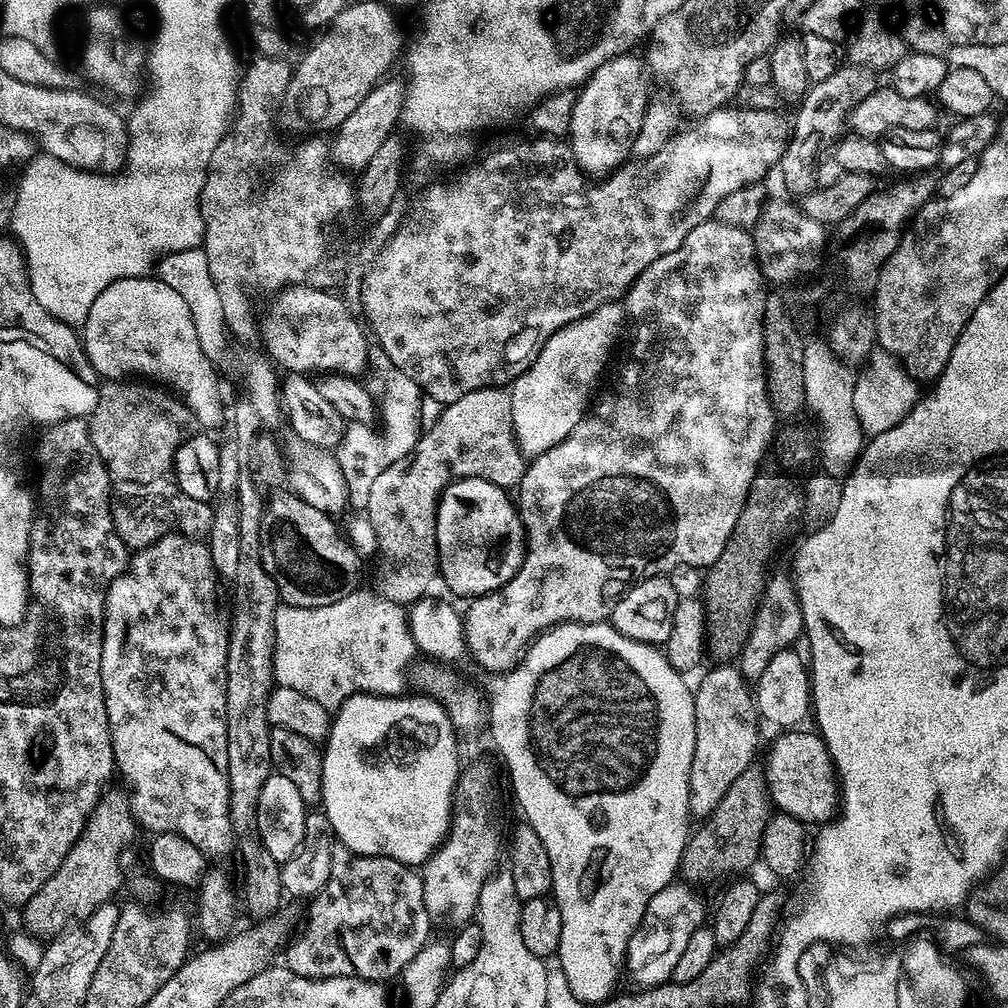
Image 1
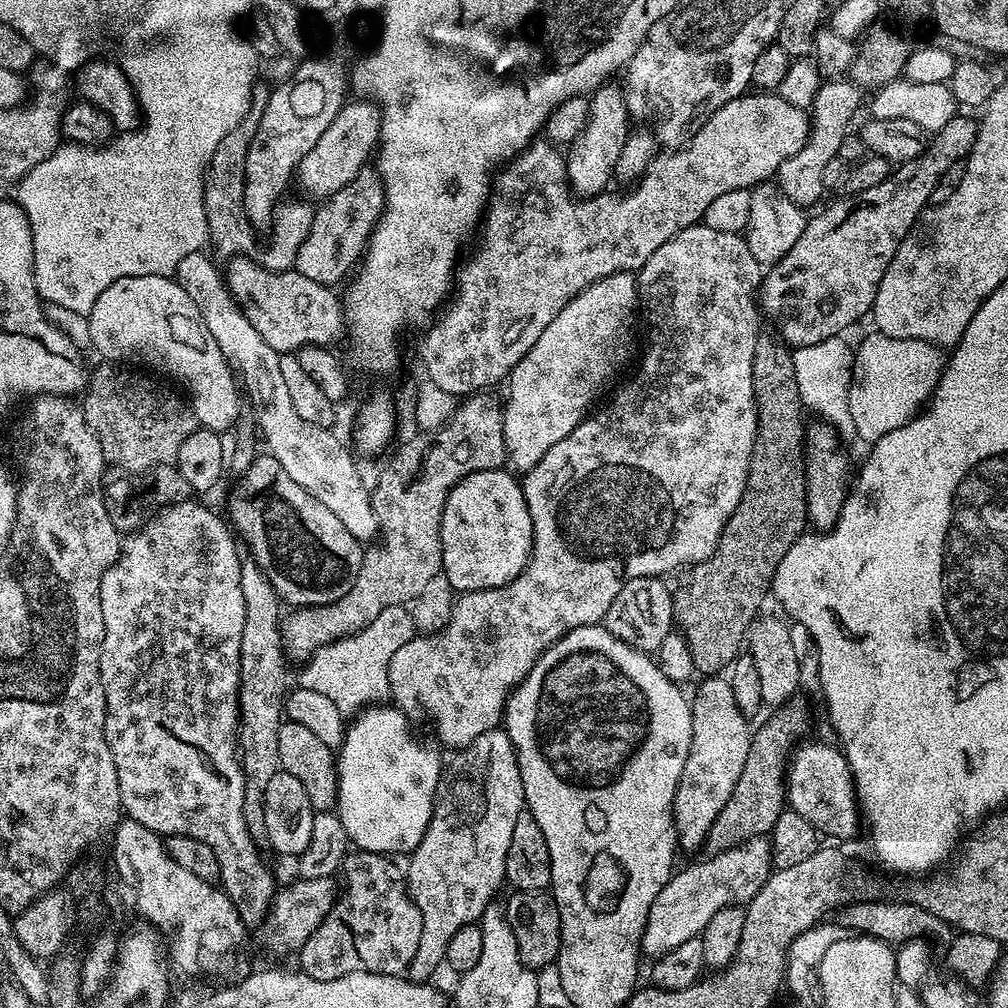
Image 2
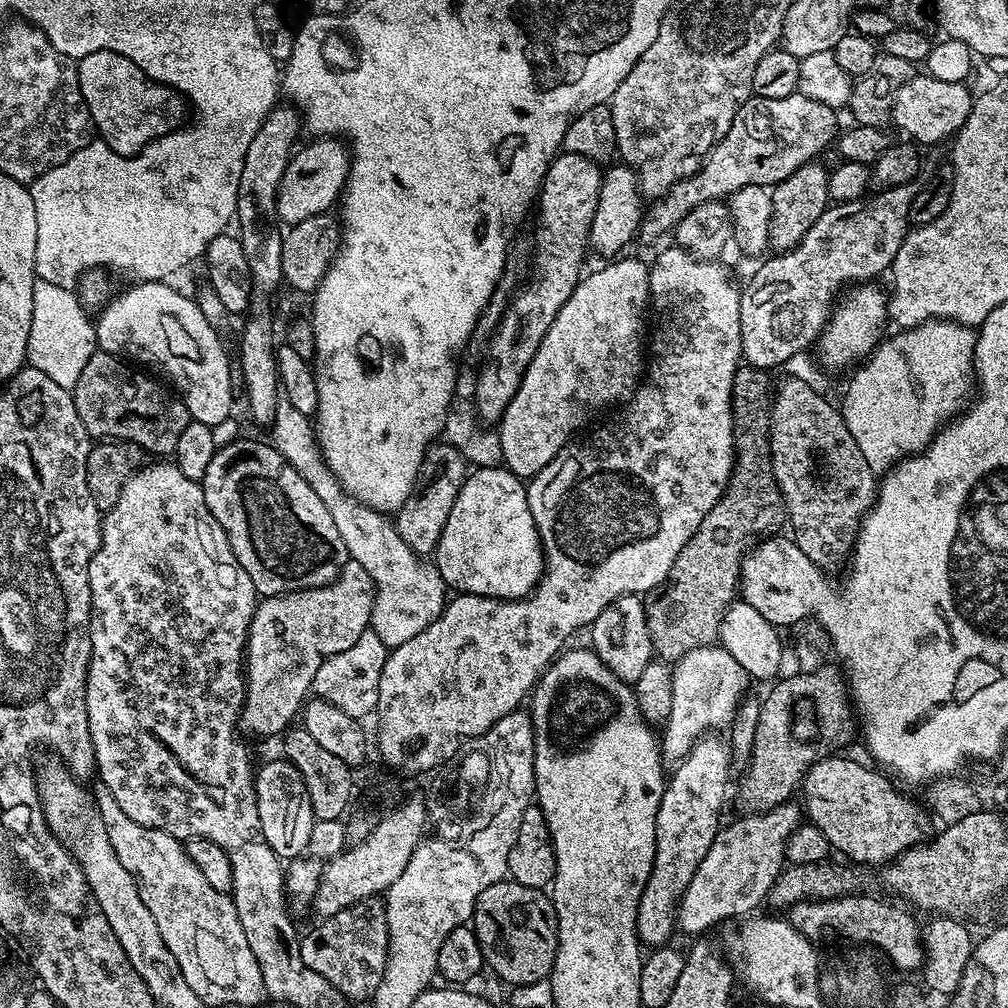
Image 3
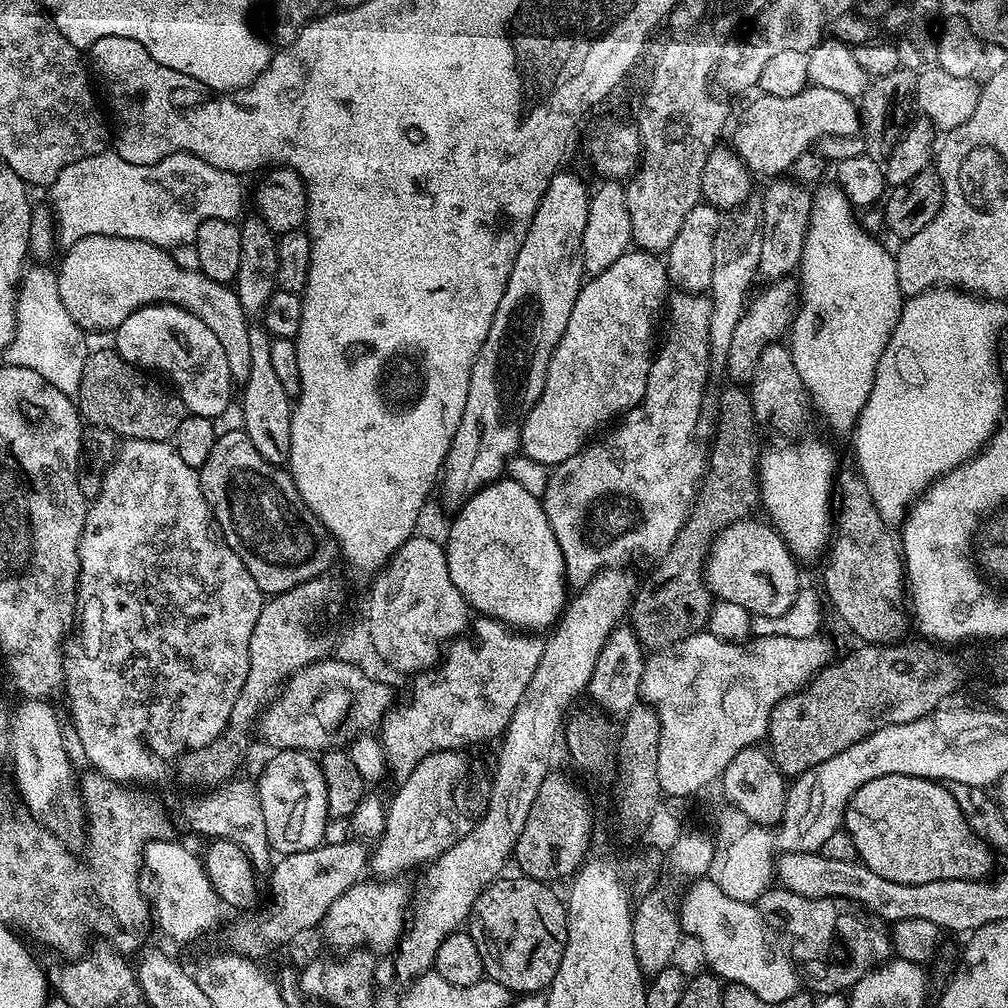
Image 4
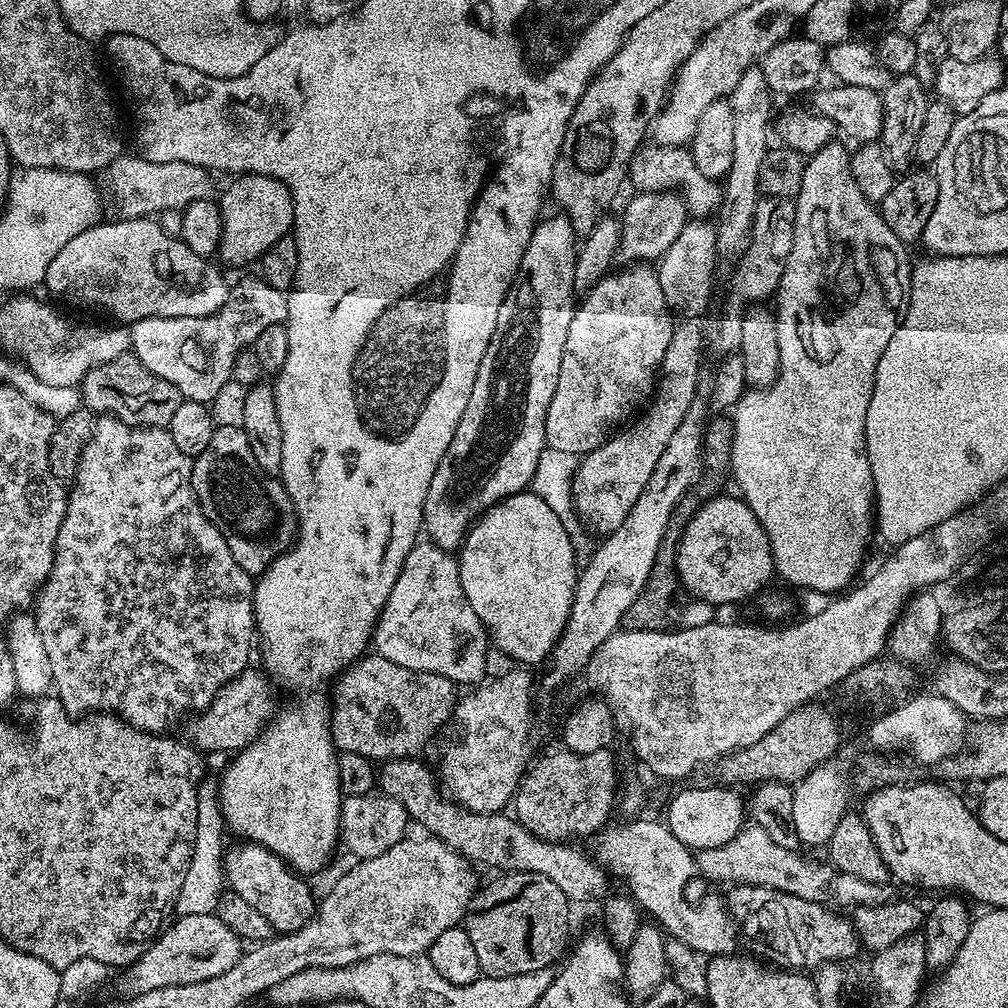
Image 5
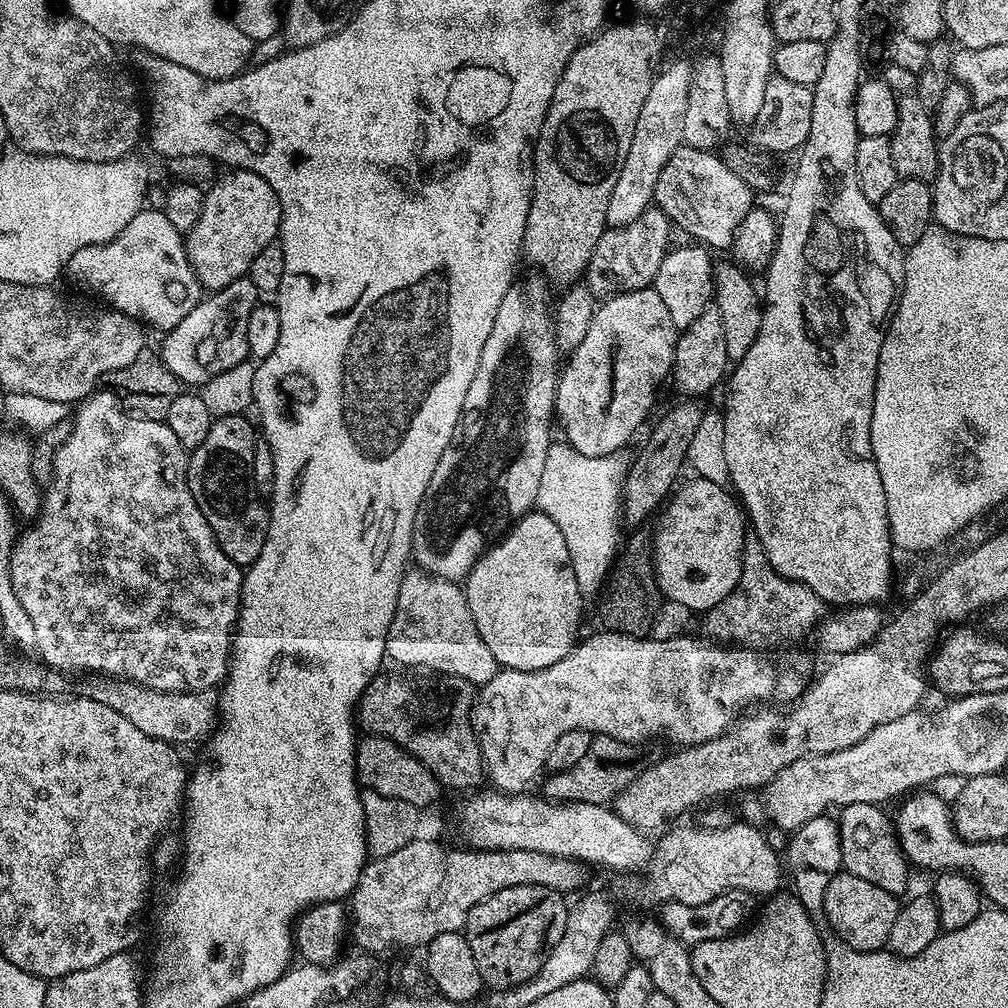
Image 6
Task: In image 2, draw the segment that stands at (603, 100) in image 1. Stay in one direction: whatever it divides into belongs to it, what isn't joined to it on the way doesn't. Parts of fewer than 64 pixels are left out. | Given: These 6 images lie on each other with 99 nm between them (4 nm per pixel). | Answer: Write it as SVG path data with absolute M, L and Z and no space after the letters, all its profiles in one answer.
M609 82L591 93L588 123L566 152L568 182L571 191L580 198L597 196L609 187L608 183L613 183L618 154L622 154L622 146L626 146L626 138L630 135L630 117L624 101L624 88L615 88L614 85Z

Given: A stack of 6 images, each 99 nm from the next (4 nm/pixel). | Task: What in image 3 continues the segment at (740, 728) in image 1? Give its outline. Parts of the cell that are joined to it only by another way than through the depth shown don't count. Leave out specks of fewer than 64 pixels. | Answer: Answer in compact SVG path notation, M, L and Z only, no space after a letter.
M709 735L693 745L688 755L675 767L676 774L673 778L671 775L662 794L662 802L656 815L656 857L636 915L636 932L640 936L641 945L664 946L671 941L668 939L671 938L672 931L676 932L678 928L677 909L680 900L722 828L720 815L724 812L724 799L728 796L728 775L732 772L734 761L729 741L724 738L720 741L716 736L719 735Z

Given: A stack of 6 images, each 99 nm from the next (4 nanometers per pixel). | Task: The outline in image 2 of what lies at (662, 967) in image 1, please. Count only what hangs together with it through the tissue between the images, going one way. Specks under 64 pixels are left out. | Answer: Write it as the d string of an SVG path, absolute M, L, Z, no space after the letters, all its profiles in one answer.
M756 837L744 844L707 857L708 860L692 864L673 873L659 891L647 916L641 940L641 953L659 959L676 946L697 939L714 914L726 907L746 906L758 894L772 873L772 848L767 837Z

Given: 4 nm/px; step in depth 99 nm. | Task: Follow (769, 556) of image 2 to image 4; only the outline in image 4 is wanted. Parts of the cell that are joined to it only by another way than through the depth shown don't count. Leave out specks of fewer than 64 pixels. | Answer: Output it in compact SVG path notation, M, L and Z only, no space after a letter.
M732 386L720 396L720 421L716 424L716 449L706 458L704 479L697 491L692 511L688 520L682 526L678 538L670 546L667 554L659 559L660 566L649 576L644 585L639 585L630 605L631 627L641 644L652 650L664 650L675 646L687 636L695 636L697 632L707 629L710 610L714 603L712 592L708 588L708 581L704 579L704 565L708 558L708 551L712 542L720 535L720 531L730 526L735 520L746 520L760 504L760 482L758 479L758 465L762 455L760 440L756 437L756 423L758 417L752 408L752 398L749 389L744 386Z

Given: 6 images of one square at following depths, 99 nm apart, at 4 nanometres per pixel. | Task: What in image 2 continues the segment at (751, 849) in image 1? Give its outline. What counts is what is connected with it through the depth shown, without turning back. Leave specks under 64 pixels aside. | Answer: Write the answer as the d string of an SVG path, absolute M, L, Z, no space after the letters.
M797 694L771 713L772 717L752 733L750 754L746 754L746 766L734 794L730 794L726 806L718 810L714 826L710 826L706 848L709 853L730 850L756 837L767 837L776 819L786 809L786 765L794 749L808 732L808 704L803 695Z

